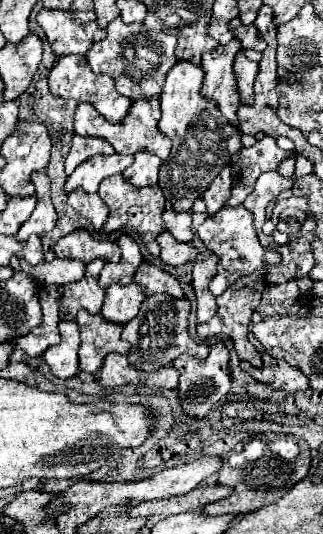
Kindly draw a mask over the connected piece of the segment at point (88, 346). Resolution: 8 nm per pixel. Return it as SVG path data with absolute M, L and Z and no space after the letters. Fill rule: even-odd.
M81 310L77 314L77 324L81 332L81 348L79 348L79 368L89 374L97 374L105 356L111 352L129 354L131 344L121 340L121 324L103 320L99 314L89 314Z

